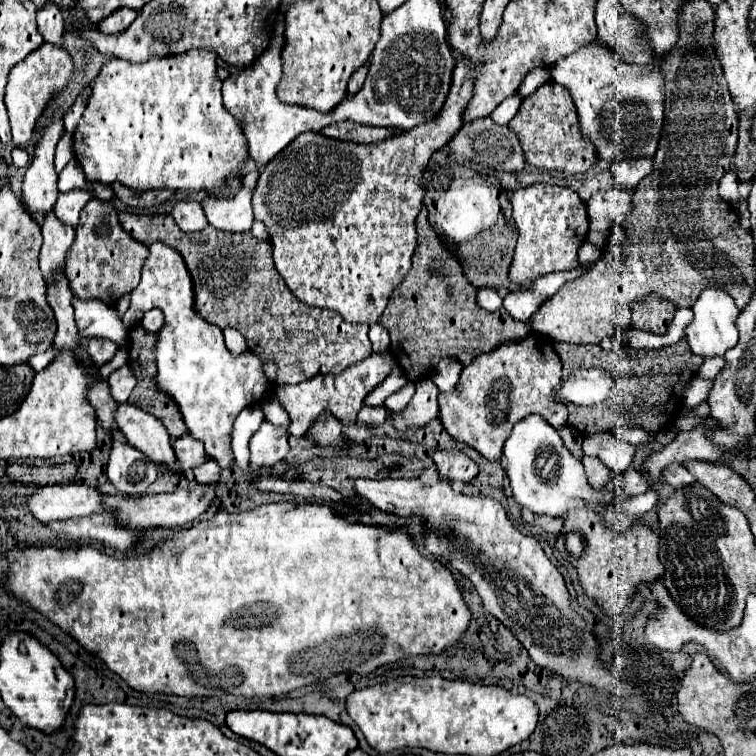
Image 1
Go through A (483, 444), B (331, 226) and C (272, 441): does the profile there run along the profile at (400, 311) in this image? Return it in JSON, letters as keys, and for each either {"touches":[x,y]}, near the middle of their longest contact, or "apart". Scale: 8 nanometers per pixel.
{"A":{"touches":[494,348]},"B":{"touches":[408,269]},"C":"apart"}

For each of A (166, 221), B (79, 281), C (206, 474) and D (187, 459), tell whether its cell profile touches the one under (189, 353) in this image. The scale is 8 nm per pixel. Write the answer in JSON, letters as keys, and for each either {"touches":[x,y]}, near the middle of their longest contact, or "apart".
{"A":{"touches":[192,280]},"B":{"touches":[142,269]},"C":{"touches":[216,462]},"D":{"touches":[198,439]}}

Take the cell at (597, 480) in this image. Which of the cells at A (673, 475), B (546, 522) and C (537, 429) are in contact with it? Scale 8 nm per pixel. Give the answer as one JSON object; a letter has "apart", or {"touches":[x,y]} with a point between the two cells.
{"A":"apart","B":"apart","C":{"touches":[590,485]}}

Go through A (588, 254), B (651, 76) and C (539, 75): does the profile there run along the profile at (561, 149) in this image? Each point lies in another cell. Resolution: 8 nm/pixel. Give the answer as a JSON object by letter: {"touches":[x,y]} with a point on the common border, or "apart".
{"A":"apart","B":{"touches":[578,115]},"C":{"touches":[536,89]}}

